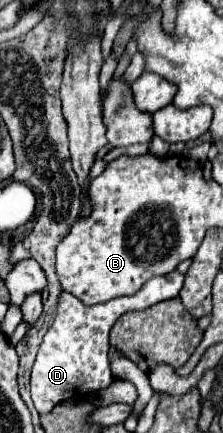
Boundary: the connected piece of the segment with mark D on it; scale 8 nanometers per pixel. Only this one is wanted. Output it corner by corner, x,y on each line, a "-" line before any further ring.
173,271
171,275
149,279
135,295
115,297
107,303
99,303
91,307
83,305
71,293
61,291
57,301
55,321
43,337
43,343
39,347
39,353
31,371
31,399
35,403
35,409
41,415
45,415
61,401
87,397
99,389
109,387
113,381
113,375
109,369
107,351
109,351
109,331
113,323
123,313
143,311
159,301
177,297
181,287
183,287
183,275

